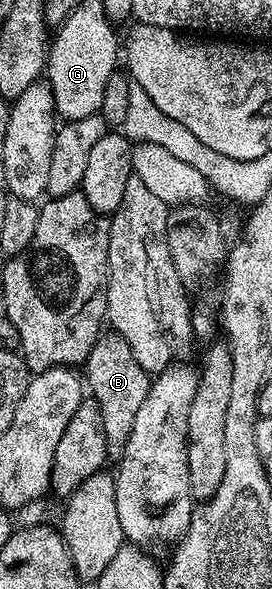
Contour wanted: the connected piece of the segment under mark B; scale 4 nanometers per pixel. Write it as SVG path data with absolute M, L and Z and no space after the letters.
M106 331L99 336L97 343L84 362L84 381L88 386L89 396L98 404L100 419L104 423L106 448L111 454L121 454L128 443L128 435L132 435L132 423L136 423L136 413L148 399L148 391L152 380L136 363L136 355L132 355L132 347L124 343L119 333Z

